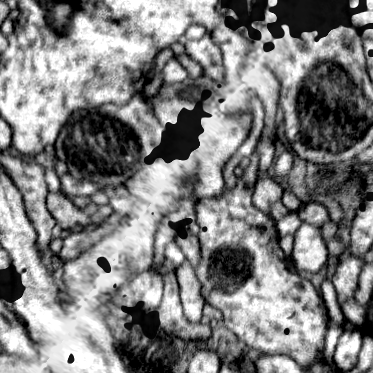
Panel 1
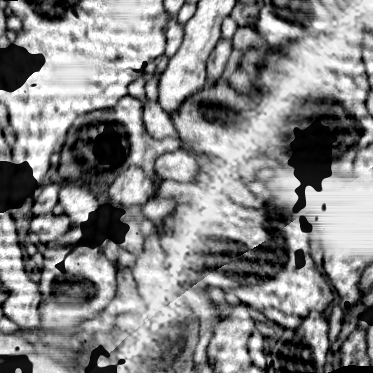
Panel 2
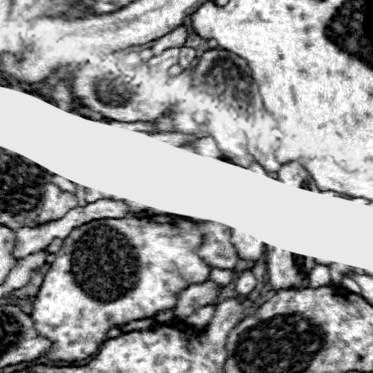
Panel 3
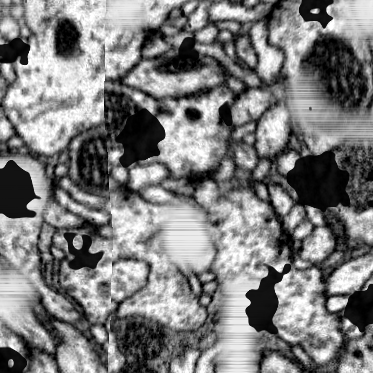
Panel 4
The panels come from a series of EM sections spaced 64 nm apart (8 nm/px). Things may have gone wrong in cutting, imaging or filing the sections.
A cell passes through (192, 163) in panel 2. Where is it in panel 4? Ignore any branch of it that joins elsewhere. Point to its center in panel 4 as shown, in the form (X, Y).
(248, 107)

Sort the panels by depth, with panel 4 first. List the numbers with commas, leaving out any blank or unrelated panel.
4, 1, 3, 2

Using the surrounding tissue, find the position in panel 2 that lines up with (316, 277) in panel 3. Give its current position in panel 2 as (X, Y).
(236, 95)

